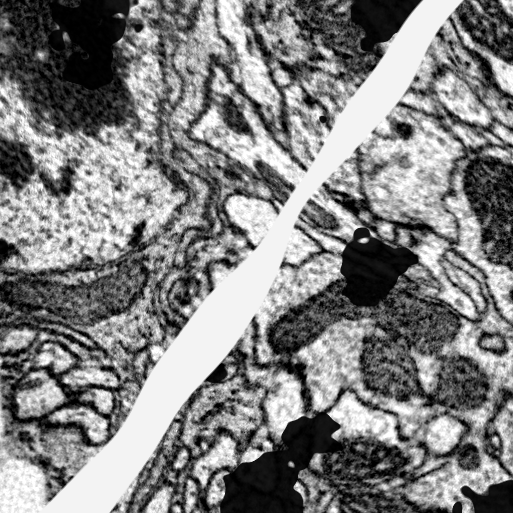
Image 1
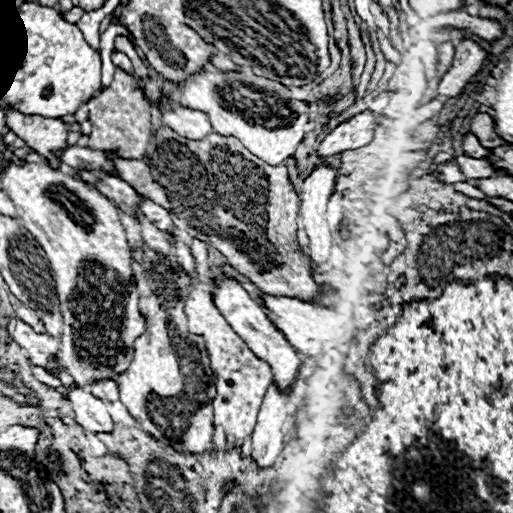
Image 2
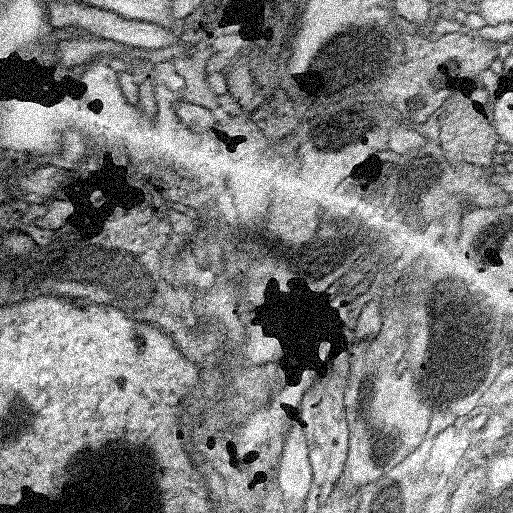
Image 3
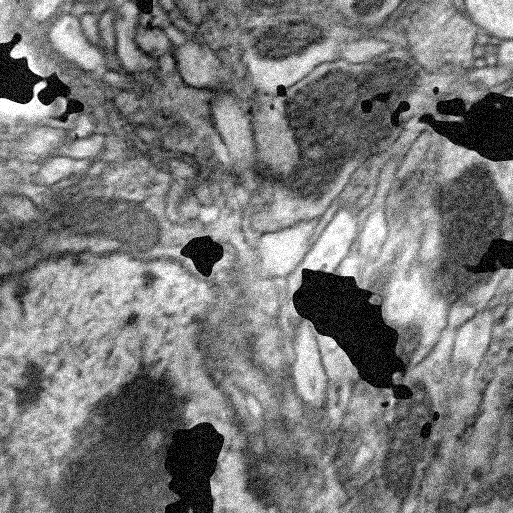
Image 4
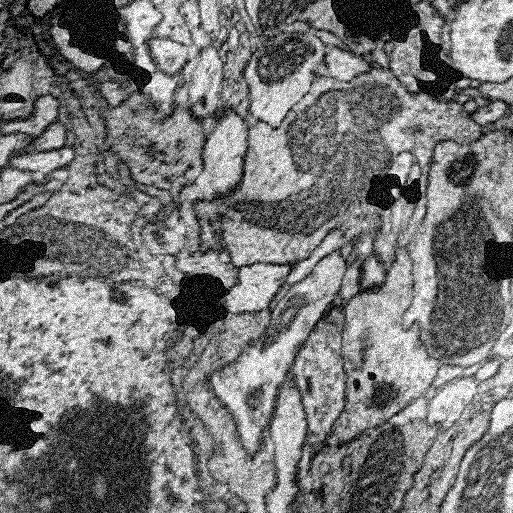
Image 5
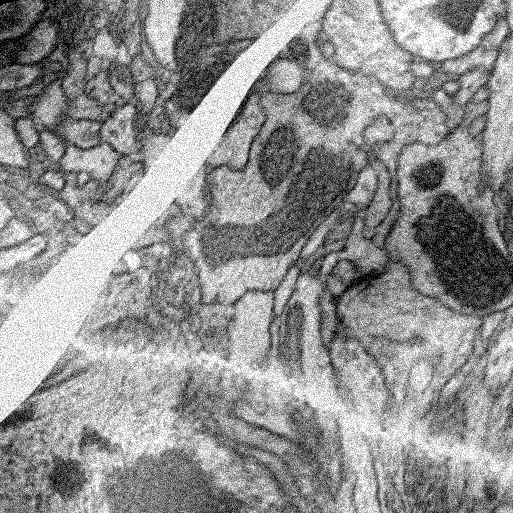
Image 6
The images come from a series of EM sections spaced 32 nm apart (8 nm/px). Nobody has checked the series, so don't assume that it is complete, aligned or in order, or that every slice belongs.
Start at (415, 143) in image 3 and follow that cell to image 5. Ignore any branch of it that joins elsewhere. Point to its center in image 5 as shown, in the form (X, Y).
(341, 66)

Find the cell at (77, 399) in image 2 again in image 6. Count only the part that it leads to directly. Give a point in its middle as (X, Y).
(503, 355)

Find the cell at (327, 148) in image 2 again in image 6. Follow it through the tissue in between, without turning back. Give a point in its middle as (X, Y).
(118, 127)

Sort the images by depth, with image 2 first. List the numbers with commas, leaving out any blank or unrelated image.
2, 4, 3, 5, 1, 6

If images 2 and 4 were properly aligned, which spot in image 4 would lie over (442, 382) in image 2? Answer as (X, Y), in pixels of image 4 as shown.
(134, 331)

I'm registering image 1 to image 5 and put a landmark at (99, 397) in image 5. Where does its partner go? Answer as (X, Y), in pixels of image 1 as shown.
(96, 132)

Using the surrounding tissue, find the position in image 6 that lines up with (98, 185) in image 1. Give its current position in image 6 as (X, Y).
(122, 421)

